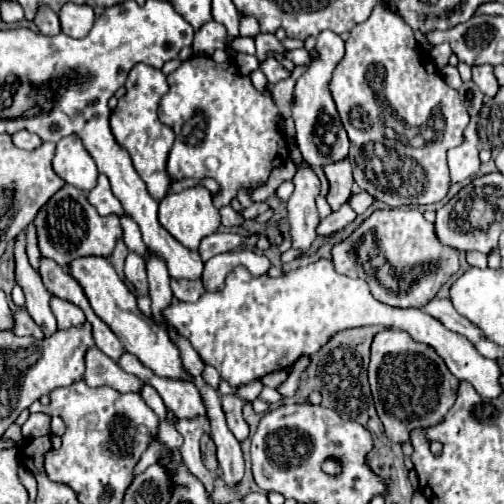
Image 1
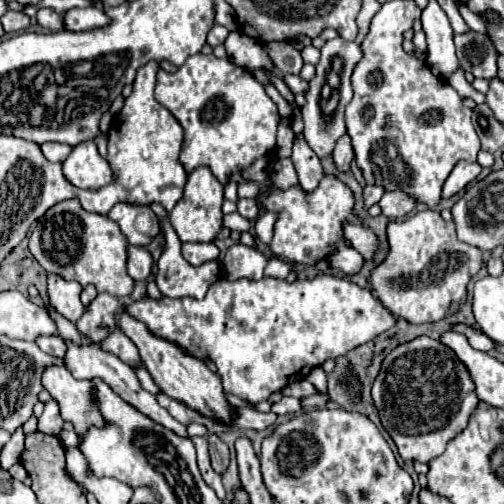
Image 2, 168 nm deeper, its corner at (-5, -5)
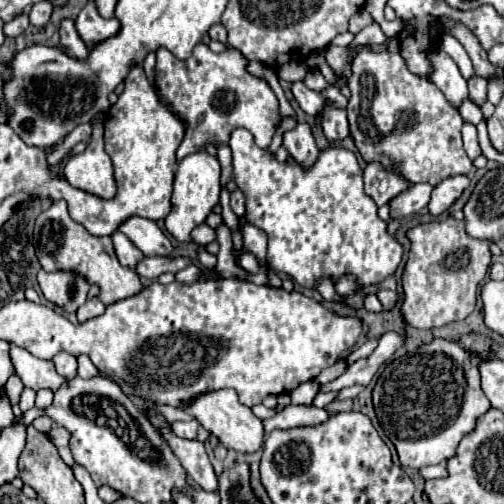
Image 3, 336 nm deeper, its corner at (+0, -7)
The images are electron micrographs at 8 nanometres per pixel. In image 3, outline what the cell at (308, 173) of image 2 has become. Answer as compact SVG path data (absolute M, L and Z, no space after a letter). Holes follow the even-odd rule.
M298 124L294 130L284 134L284 148L288 150L290 158L302 168L310 168L314 160L318 160L318 148L312 138L312 128L308 124Z

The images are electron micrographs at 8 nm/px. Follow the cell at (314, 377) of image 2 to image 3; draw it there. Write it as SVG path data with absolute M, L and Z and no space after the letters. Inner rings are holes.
M340 358L334 366L330 366L330 368L322 370L322 372L314 378L314 382L316 382L316 384L326 384L326 382L330 382L330 380L338 378L344 370L346 370L346 362L344 362L344 358Z

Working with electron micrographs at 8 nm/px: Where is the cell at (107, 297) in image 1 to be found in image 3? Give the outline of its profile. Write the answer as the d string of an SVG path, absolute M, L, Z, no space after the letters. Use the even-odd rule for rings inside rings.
M218 390L218 392L204 392L198 400L190 400L184 408L192 418L196 418L210 434L214 434L226 448L236 452L256 452L264 440L264 428L260 418L252 414L252 410L238 402L234 390Z

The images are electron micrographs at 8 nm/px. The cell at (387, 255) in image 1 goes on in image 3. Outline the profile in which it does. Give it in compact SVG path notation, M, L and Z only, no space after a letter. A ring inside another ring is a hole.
M442 220L442 222L422 222L406 232L410 240L408 260L402 272L404 300L400 306L402 320L414 328L440 328L456 320L464 320L476 306L476 288L486 276L492 254L486 240L474 240L464 230L464 220Z

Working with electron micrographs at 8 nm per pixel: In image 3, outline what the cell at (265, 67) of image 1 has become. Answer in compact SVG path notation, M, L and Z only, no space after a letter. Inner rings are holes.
M294 82L292 84L292 94L296 98L296 102L300 104L300 108L306 112L306 114L316 114L322 110L322 96L314 90L310 90L304 82Z

